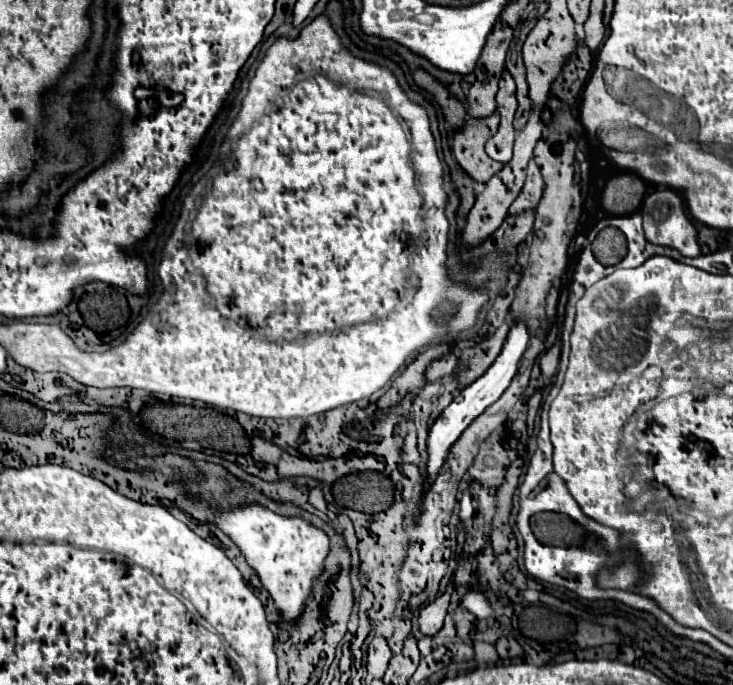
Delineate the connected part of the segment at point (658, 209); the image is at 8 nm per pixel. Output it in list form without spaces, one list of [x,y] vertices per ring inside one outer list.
[[[656,190],[656,192],[652,192],[644,200],[640,214],[642,214],[642,220],[644,220],[646,240],[650,240],[652,244],[658,244],[658,246],[676,248],[682,256],[694,258],[694,256],[700,254],[700,248],[698,248],[698,242],[696,242],[696,228],[688,220],[684,200],[678,192],[674,192],[674,190]]]

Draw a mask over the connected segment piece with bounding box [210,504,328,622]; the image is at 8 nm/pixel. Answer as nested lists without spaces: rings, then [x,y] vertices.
[[[258,504],[226,512],[218,512],[216,508],[210,510],[216,514],[214,524],[238,544],[248,564],[258,572],[262,586],[272,594],[284,620],[296,620],[304,608],[314,578],[322,572],[322,562],[328,554],[328,536],[302,518],[278,516]]]

